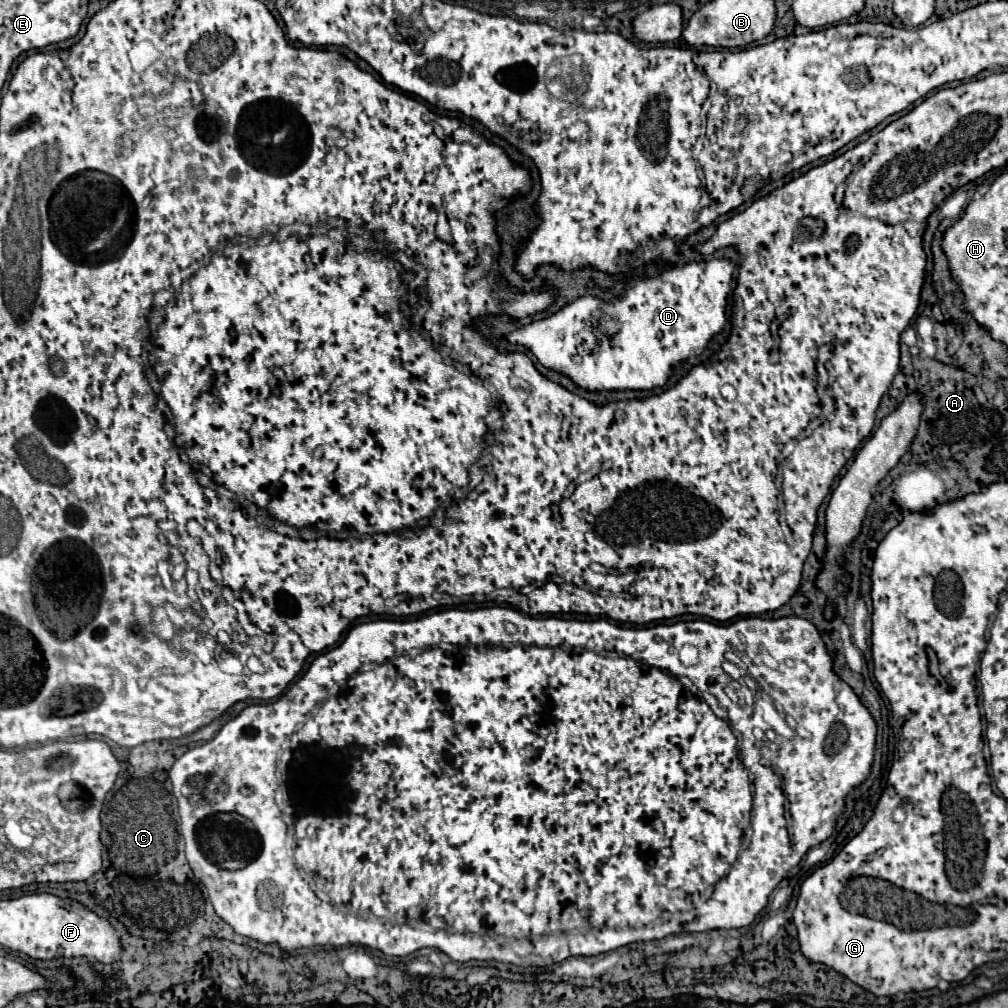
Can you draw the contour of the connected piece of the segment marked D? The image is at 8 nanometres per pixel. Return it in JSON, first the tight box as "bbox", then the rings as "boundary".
{"bbox":[509,259,735,391],"boundary":[[[707,259],[693,261],[683,267],[675,267],[669,273],[663,273],[645,281],[631,281],[627,293],[611,305],[601,303],[599,299],[585,295],[575,303],[569,303],[559,313],[529,323],[509,335],[511,343],[519,343],[533,351],[541,365],[561,371],[571,377],[577,385],[601,391],[601,389],[653,389],[665,385],[669,371],[675,363],[687,357],[701,353],[709,339],[719,333],[725,325],[725,305],[731,291],[731,277],[735,265],[729,259]]]}

